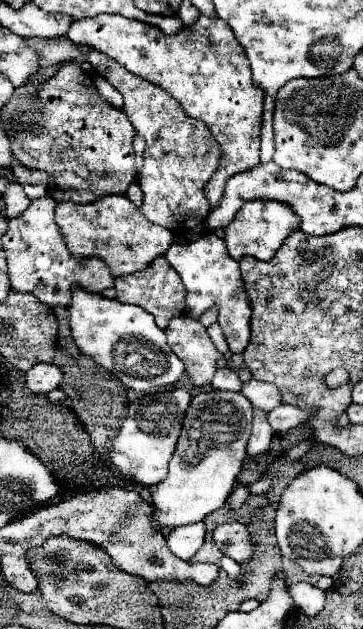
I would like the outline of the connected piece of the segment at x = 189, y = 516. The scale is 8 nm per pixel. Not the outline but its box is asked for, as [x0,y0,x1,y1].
[152,388,252,530]

